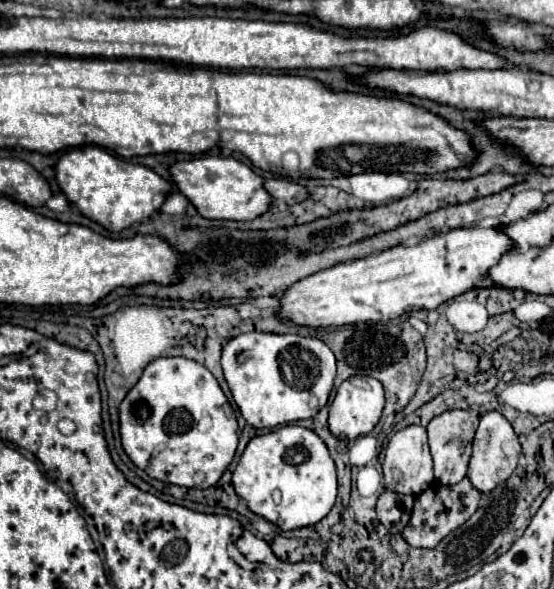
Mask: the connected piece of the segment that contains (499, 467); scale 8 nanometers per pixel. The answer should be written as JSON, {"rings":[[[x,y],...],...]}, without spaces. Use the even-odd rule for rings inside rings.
{"rings":[[[487,412],[481,416],[481,424],[473,438],[473,454],[471,454],[467,478],[479,492],[491,492],[497,484],[505,482],[511,476],[513,468],[517,466],[519,452],[521,452],[521,446],[509,420],[499,412]]]}

